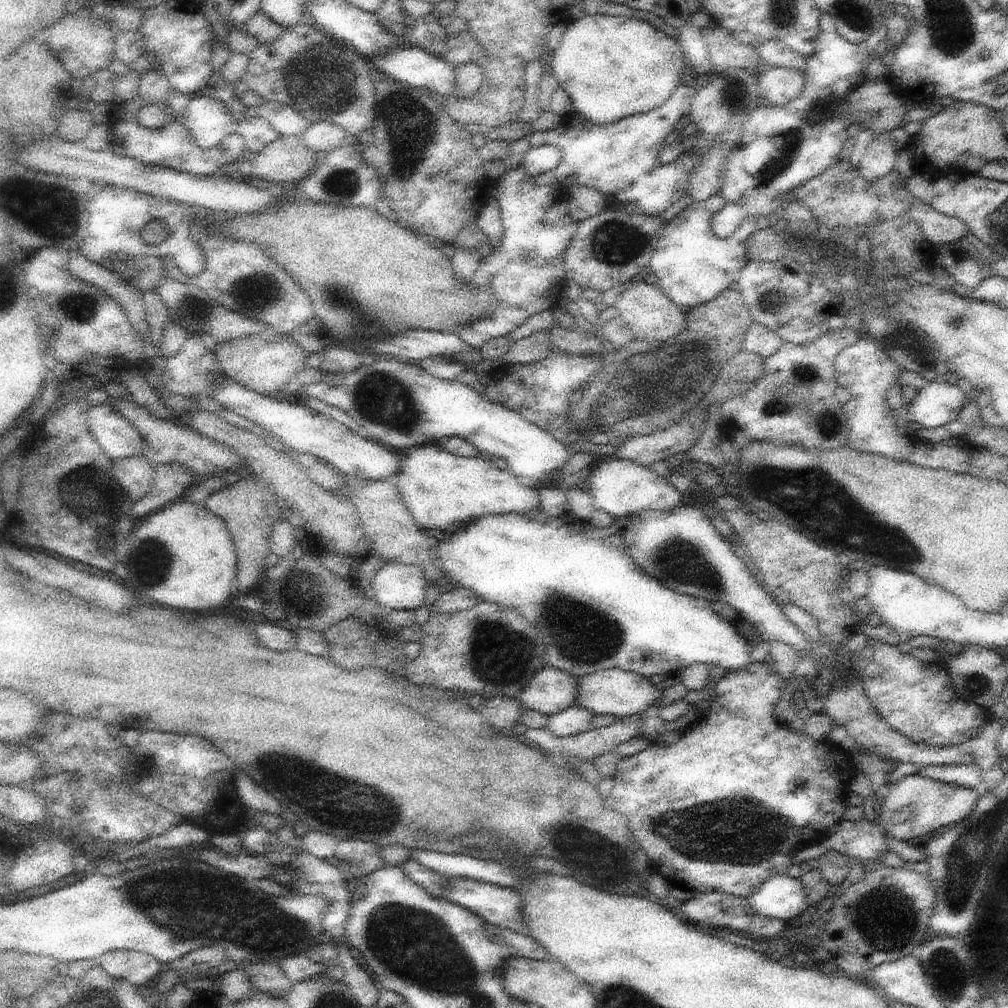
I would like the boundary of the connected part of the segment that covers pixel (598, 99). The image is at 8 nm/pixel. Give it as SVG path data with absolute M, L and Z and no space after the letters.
M586 15L568 22L559 46L548 56L558 84L580 114L594 124L614 124L622 118L660 108L678 88L686 56L675 38L646 20L627 16Z

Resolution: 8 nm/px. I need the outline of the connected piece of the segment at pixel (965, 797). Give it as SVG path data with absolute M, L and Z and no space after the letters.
M916 773L910 774L900 778L895 784L890 784L889 789L885 790L881 800L882 810L876 822L884 830L884 836L888 840L896 838L912 842L914 838L934 832L937 828L962 822L976 808L981 795L980 789L956 786Z

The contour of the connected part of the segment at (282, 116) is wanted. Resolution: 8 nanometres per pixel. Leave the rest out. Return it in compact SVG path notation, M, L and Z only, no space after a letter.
M264 101L253 110L253 113L268 120L280 135L303 135L312 126L312 122L306 120L294 108L278 101Z

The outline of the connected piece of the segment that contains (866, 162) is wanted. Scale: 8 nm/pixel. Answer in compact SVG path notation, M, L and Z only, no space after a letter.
M879 132L866 147L865 154L858 163L858 174L876 182L894 170L897 145L891 132Z

